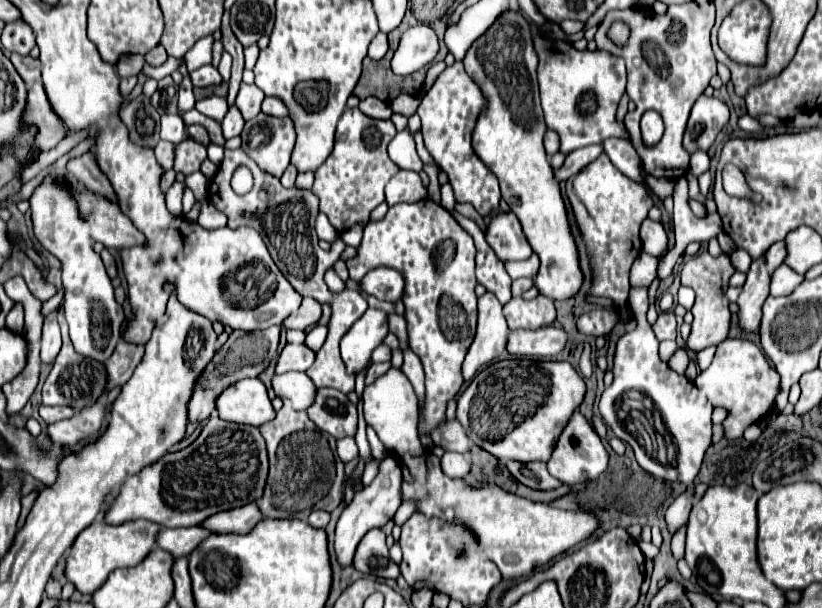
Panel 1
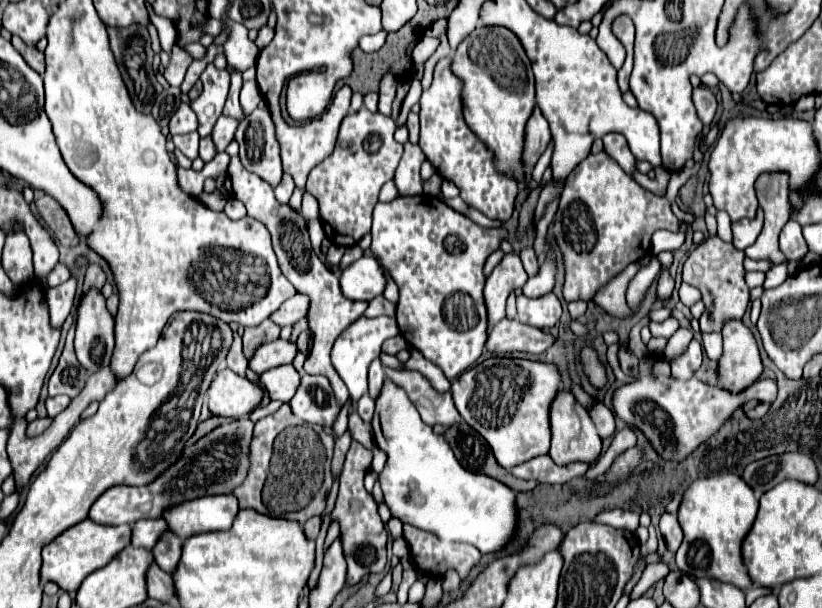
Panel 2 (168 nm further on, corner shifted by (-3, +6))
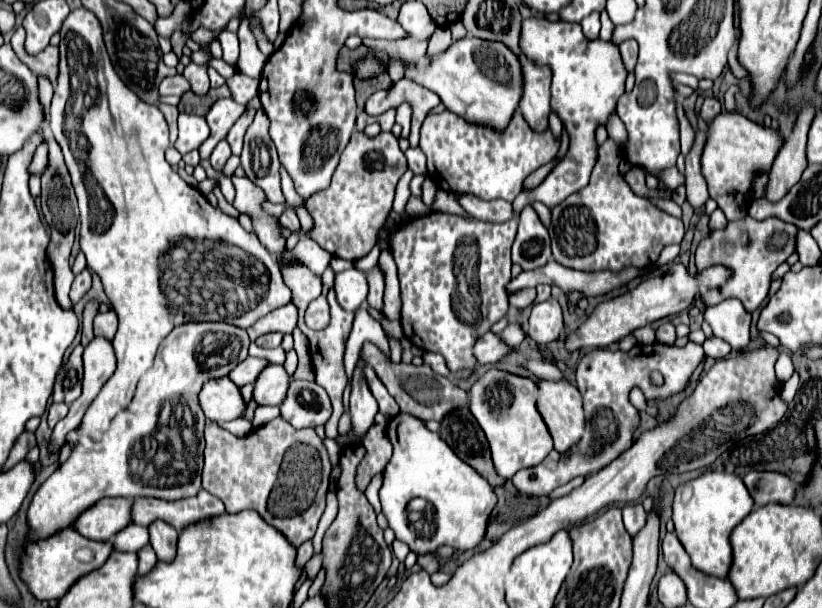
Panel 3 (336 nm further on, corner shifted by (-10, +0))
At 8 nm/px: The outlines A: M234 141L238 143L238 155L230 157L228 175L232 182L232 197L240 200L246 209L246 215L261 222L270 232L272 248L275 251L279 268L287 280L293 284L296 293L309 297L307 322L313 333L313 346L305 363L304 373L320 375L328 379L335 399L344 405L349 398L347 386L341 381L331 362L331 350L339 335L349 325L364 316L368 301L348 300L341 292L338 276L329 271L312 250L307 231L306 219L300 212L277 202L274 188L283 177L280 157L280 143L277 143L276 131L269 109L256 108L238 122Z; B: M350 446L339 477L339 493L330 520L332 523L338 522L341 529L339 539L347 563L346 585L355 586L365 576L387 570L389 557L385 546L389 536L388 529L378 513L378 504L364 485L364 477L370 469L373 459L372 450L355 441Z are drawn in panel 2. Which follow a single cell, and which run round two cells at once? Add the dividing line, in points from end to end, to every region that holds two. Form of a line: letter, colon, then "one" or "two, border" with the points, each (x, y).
A: two, border (238, 155), (240, 163), (246, 169), (256, 173), (273, 189)
B: one

